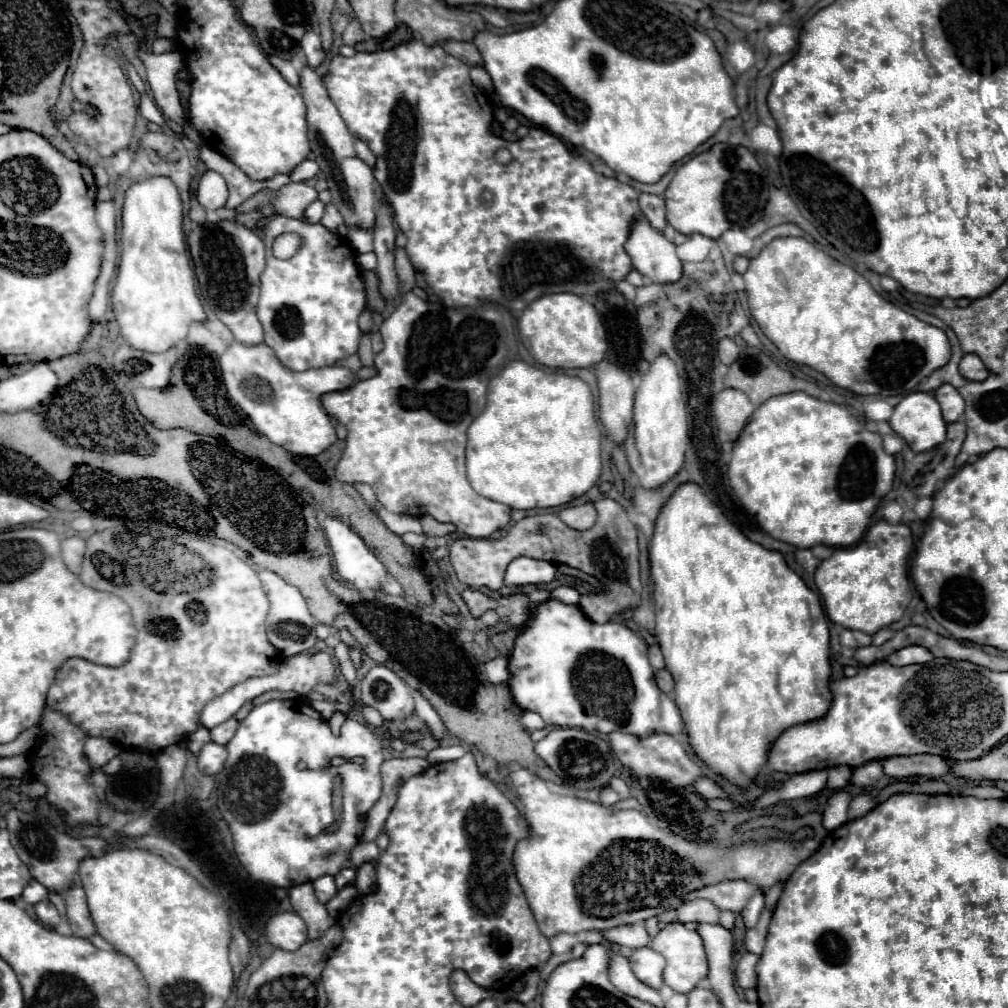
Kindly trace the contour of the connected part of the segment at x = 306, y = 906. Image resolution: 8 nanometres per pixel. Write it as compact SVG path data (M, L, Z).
M311 883L291 887L291 905L295 913L299 913L307 923L309 939L319 939L333 925L333 919L327 913L325 905L317 901Z

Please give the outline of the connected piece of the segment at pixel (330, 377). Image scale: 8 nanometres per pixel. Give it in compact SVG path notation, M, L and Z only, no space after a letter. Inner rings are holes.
M235 343L221 355L219 363L223 367L229 397L245 411L253 427L271 443L281 445L295 455L319 455L337 441L333 421L321 405L321 395L343 391L353 385L353 373L347 367L331 365L293 373L279 363L271 347L265 343L255 347Z

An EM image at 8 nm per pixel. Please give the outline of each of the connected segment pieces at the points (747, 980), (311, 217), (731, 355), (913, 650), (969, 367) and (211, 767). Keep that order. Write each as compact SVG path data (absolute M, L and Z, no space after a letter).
M743 953L735 967L735 979L741 989L753 989L757 987L757 975L755 975L755 965L759 961L759 955L753 953Z
M315 201L315 203L311 203L305 211L303 211L303 221L307 221L307 223L315 223L315 221L319 221L319 217L323 215L323 209L325 209L325 205L321 203L321 201Z
M725 337L725 339L719 341L717 351L719 351L719 359L721 359L725 365L731 365L731 363L737 359L737 355L739 355L739 347L737 347L735 341L729 339L729 337Z
M909 645L909 647L903 647L895 653L891 653L887 657L887 661L895 667L903 667L903 665L913 665L913 663L927 663L931 661L933 655L931 651L927 651L925 647L919 647L919 645Z
M973 353L963 355L963 359L959 363L959 373L965 379L971 379L971 381L985 381L989 377L989 371L981 363L981 359L977 355L973 355Z
M209 741L207 745L203 745L199 757L197 757L197 763L199 763L199 771L203 775L217 775L223 765L225 765L225 759L227 759L227 749L219 743L213 743Z

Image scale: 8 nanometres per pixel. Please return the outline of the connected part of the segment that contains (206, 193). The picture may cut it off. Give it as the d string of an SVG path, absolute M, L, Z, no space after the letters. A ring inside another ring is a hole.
M205 171L197 189L197 201L203 205L205 211L221 209L227 199L227 183L221 173Z

